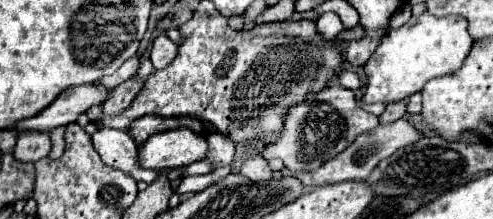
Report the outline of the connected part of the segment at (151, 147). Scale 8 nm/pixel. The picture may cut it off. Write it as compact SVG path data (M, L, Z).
M188 128L168 130L150 136L138 148L138 164L156 172L168 172L174 168L188 166L206 156L206 138L194 134Z

